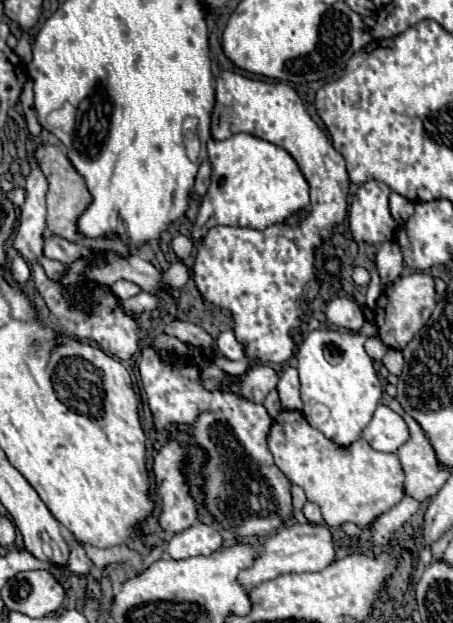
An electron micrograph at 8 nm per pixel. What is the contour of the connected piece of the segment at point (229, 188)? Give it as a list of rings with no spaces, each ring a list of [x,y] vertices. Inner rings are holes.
[[[236,133],[226,141],[208,141],[208,157],[214,165],[212,171],[212,183],[208,187],[208,193],[202,199],[200,211],[198,211],[198,219],[196,225],[192,229],[192,239],[198,243],[202,241],[202,237],[214,227],[214,225],[236,225],[236,227],[254,227],[254,229],[264,229],[268,225],[274,223],[284,223],[288,217],[292,217],[294,213],[298,213],[300,209],[310,205],[310,185],[306,181],[306,177],[302,175],[298,163],[294,161],[294,157],[268,141],[256,139],[252,135],[246,133]]]

